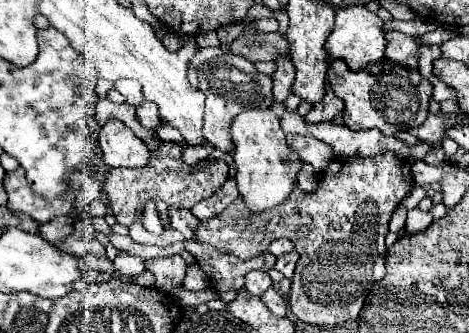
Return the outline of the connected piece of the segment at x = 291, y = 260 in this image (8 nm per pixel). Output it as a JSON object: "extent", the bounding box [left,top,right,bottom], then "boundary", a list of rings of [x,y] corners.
{"extent":[275,251,299,279],"boundary":[[[291,251],[291,253],[287,253],[287,255],[283,255],[283,257],[279,257],[279,259],[277,259],[275,269],[277,269],[277,271],[281,271],[287,279],[291,279],[291,277],[293,277],[293,269],[295,269],[297,261],[299,261],[297,251]]]}

